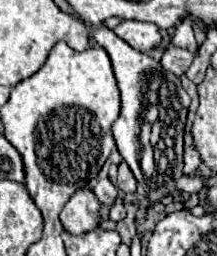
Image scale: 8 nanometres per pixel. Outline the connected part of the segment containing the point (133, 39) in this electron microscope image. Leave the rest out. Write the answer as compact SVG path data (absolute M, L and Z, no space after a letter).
M123 21L113 29L123 41L127 41L133 49L147 53L161 43L161 33L157 25L145 21Z

